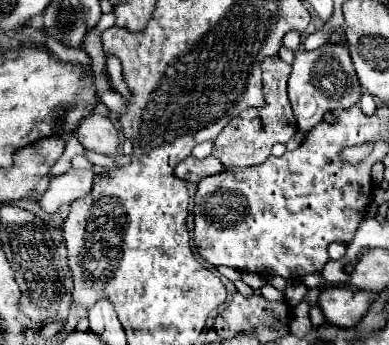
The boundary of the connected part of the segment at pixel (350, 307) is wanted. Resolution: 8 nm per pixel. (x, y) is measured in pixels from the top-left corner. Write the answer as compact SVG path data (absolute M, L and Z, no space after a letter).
M325 287L319 295L317 307L329 325L339 325L343 329L355 327L369 307L369 291L345 289L345 287Z

